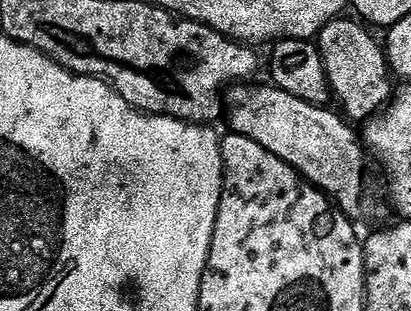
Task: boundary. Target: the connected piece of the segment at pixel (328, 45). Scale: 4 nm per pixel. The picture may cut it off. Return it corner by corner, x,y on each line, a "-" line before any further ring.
337,17
323,27
316,38
331,94
340,101
341,110
352,121
365,122
384,109
394,93
391,68
383,46
372,37
373,32
359,20

